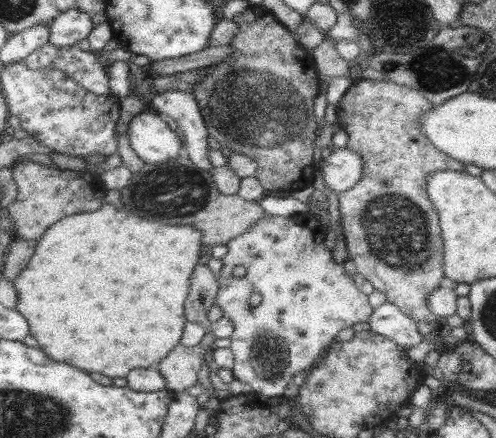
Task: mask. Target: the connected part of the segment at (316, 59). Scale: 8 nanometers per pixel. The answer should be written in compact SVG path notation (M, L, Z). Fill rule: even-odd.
M326 37L310 51L318 75L324 74L328 78L349 76L352 64L338 54L335 43L335 41Z

